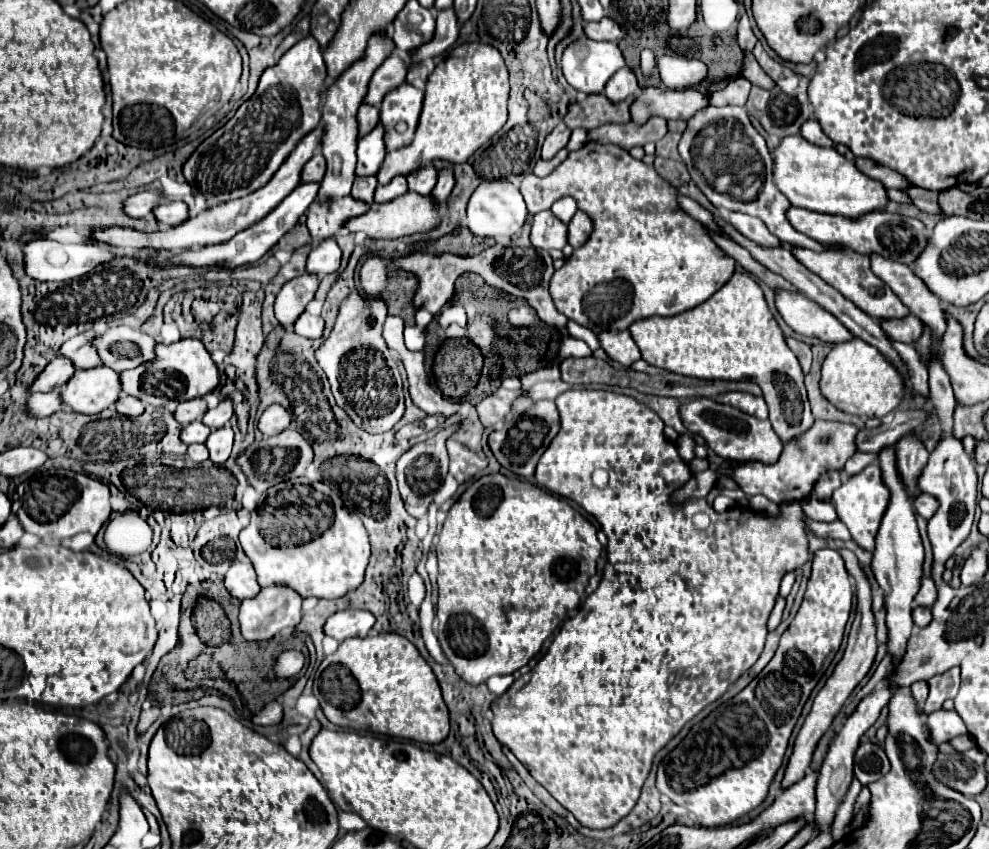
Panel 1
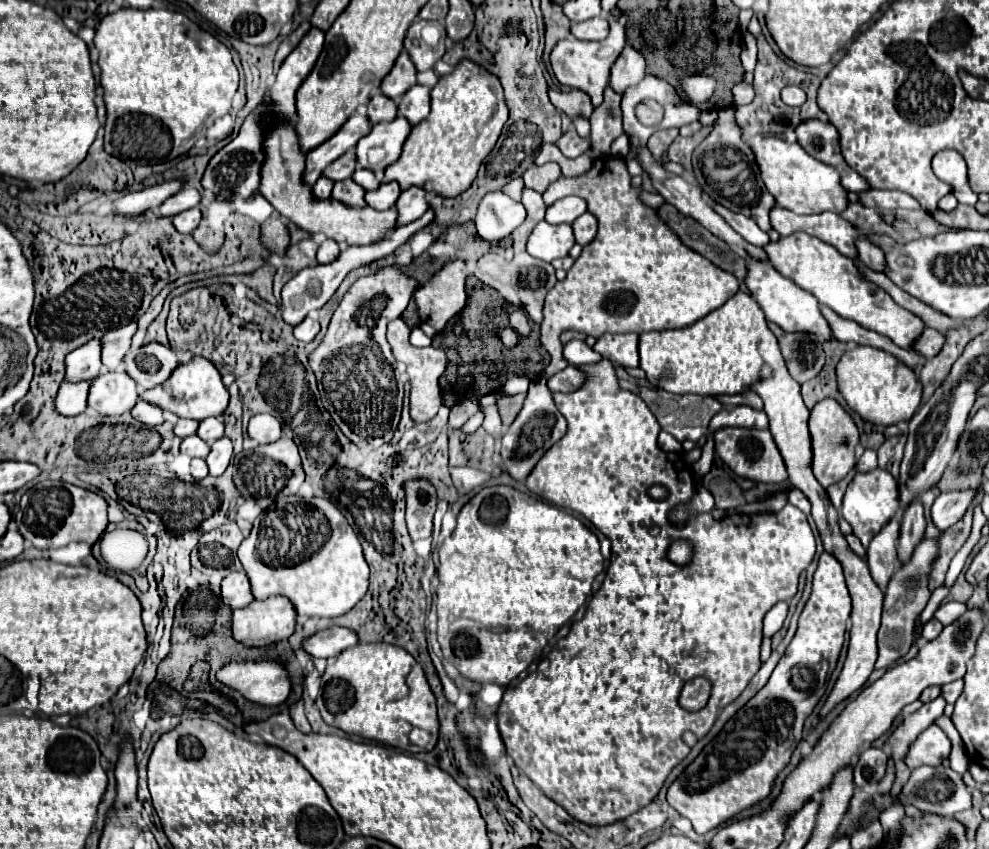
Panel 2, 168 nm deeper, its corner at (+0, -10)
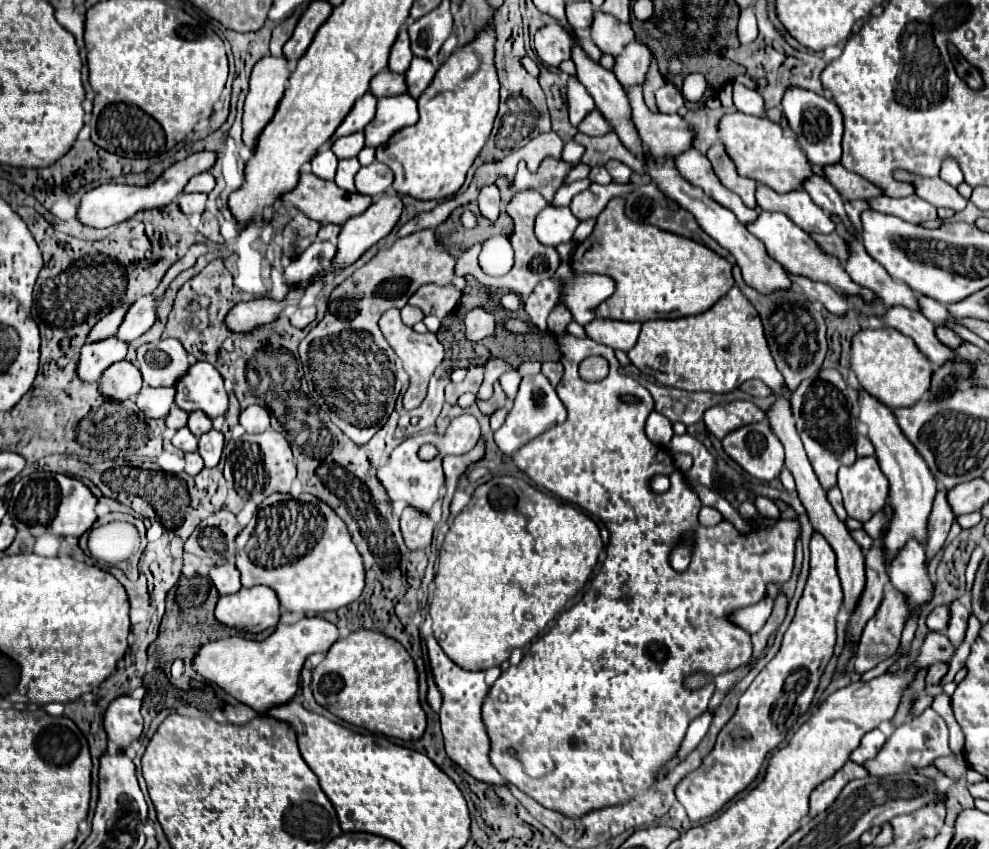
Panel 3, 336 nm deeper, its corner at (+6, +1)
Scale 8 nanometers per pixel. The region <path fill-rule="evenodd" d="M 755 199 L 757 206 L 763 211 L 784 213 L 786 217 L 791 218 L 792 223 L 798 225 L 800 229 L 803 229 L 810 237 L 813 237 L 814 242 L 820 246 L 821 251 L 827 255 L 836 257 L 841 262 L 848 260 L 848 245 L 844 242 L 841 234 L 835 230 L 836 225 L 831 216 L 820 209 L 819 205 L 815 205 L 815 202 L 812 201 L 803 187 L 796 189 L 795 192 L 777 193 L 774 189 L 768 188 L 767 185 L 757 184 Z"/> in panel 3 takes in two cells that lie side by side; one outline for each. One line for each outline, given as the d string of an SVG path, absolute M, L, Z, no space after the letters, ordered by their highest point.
M757 184L755 199L760 209L784 213L805 233L827 234L835 231L836 225L831 216L815 205L803 187L795 192L777 193L767 185Z
M837 230L827 234L809 233L809 235L810 237L813 237L814 242L820 246L821 251L827 255L836 257L841 262L848 260L848 245L846 245L844 238L842 238Z

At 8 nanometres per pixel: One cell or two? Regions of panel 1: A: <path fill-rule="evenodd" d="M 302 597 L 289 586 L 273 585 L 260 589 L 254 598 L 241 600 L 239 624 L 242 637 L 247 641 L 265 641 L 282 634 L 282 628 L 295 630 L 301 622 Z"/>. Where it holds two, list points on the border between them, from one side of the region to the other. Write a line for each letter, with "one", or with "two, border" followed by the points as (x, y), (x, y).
A: one

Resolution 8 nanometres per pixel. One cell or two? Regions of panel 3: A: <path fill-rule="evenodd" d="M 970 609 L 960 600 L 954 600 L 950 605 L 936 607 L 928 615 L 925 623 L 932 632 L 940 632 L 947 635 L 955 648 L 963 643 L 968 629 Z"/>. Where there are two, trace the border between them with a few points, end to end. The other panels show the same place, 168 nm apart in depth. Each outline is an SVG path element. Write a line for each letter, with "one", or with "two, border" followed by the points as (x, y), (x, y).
A: two, border (949, 605), (948, 625), (945, 633)

